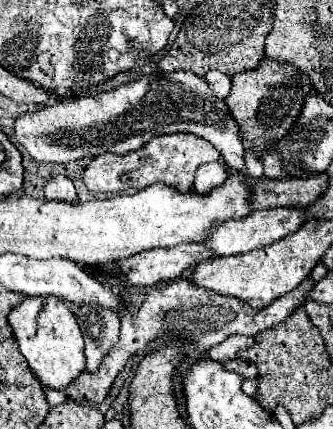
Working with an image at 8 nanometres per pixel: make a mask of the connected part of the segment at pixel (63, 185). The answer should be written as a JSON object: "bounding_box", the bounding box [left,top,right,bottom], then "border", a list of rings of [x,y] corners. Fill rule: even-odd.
{"bounding_box":[44,175,78,203],"border":[[[52,175],[44,185],[44,197],[52,201],[70,201],[70,203],[78,201],[74,183],[66,175]]]}

